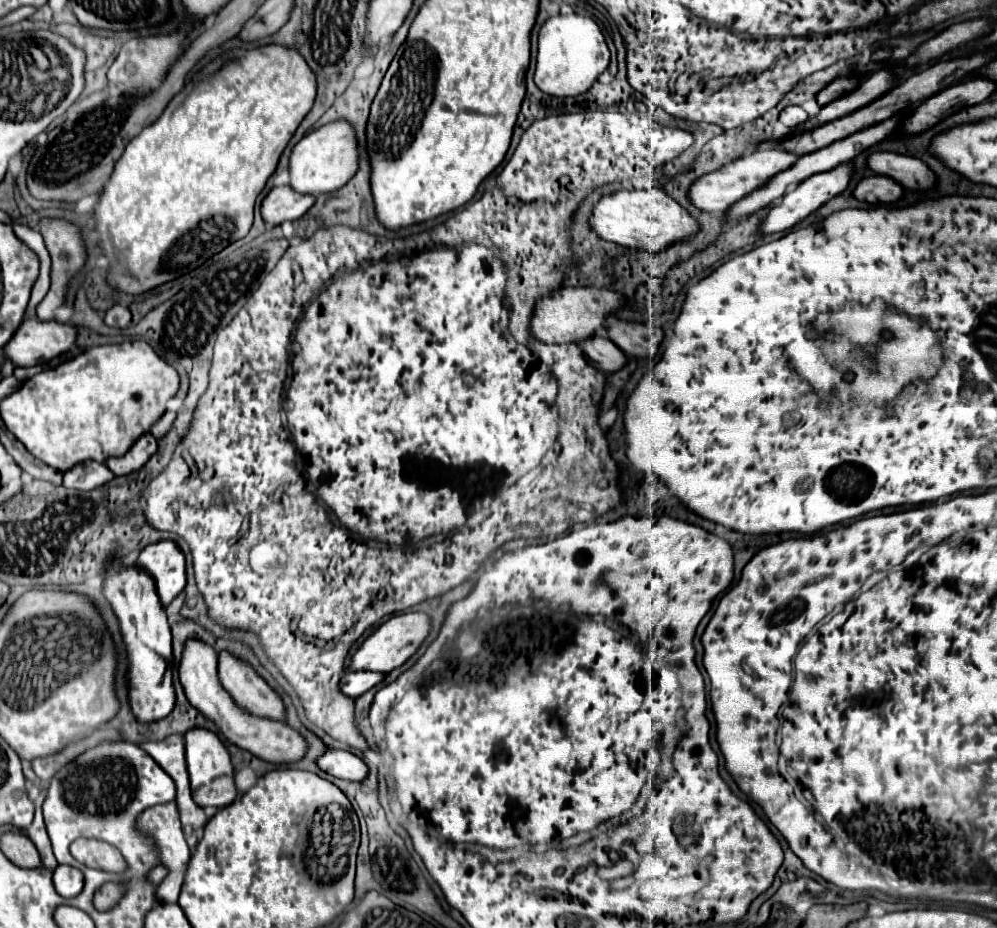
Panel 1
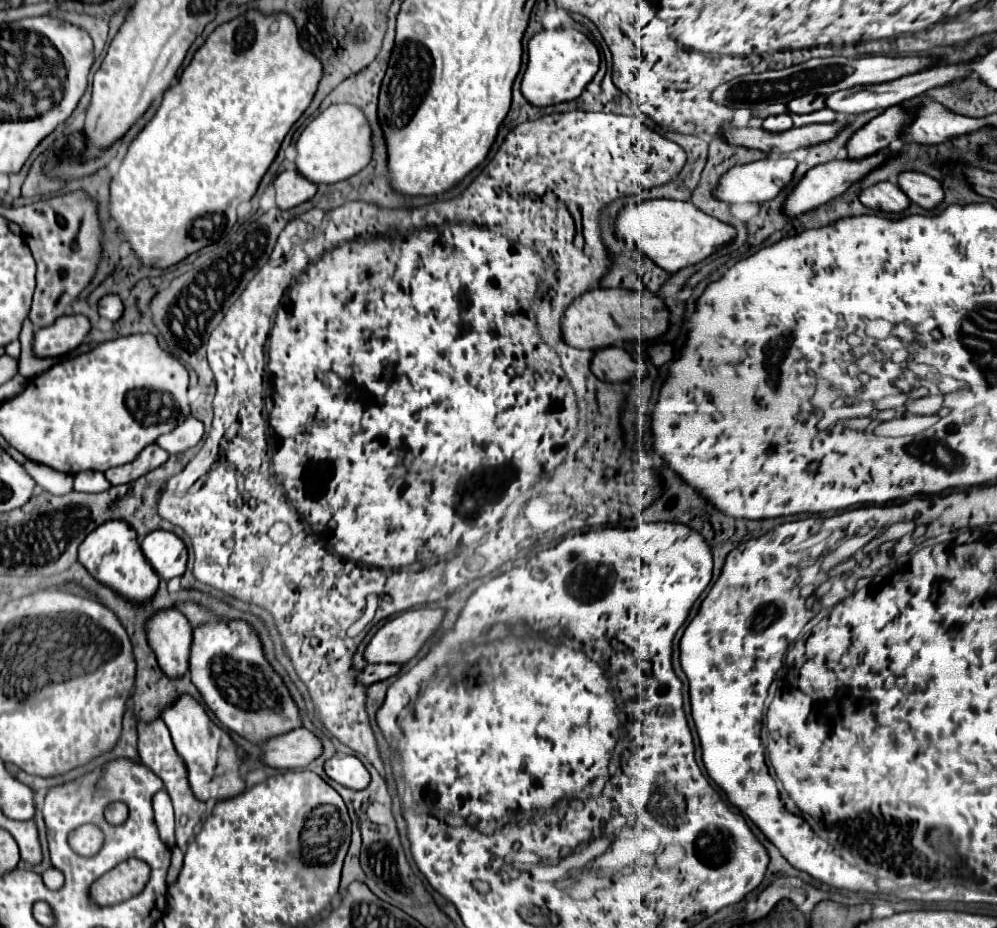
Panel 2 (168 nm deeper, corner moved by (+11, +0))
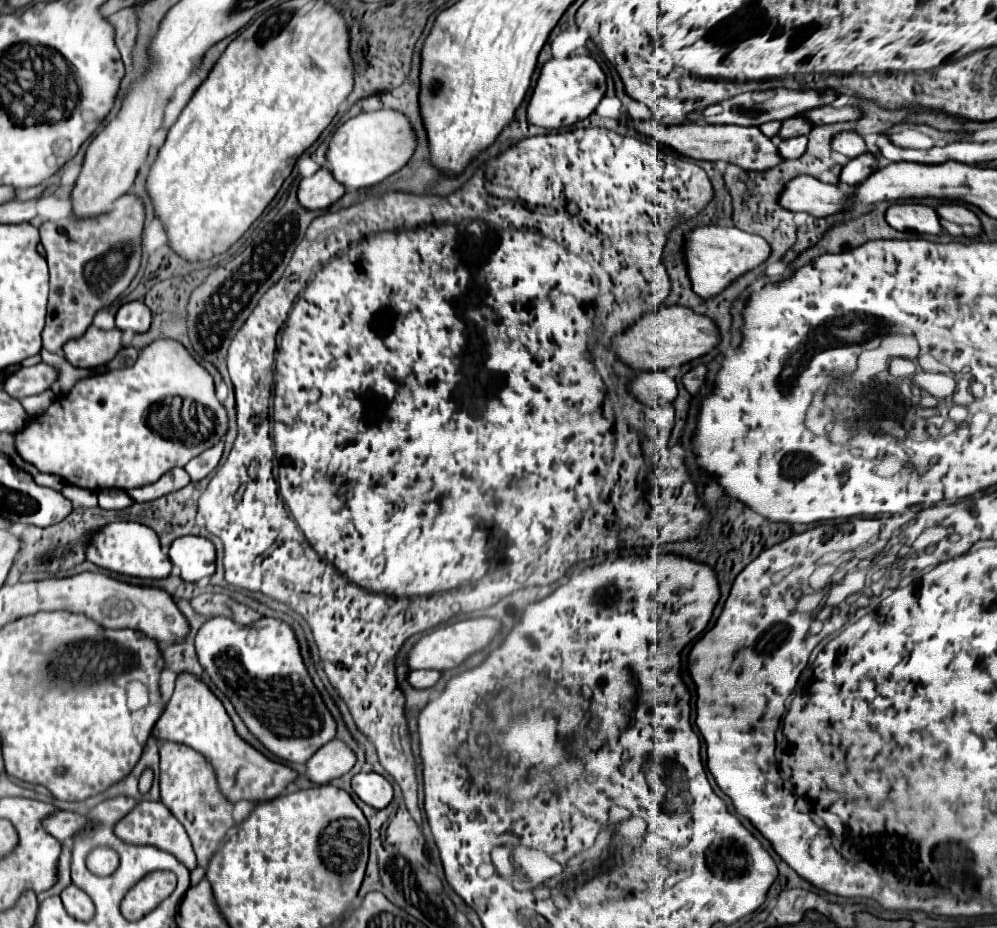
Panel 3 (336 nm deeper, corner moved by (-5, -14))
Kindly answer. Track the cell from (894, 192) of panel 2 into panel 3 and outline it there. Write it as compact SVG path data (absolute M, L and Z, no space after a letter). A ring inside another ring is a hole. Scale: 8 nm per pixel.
M896 203L886 211L886 223L896 231L916 231L938 235L942 231L932 207L920 203Z

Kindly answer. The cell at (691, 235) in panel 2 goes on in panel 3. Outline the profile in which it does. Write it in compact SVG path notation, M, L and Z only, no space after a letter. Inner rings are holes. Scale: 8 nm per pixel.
M706 223L690 229L684 237L684 263L692 283L692 291L702 299L718 295L730 281L742 273L754 269L770 255L770 245L758 237L744 233L736 227L720 227L716 223Z

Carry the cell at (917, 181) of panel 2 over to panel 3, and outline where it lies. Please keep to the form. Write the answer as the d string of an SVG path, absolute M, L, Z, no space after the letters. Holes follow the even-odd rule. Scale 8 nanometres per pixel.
M944 203L936 207L936 213L940 217L940 225L944 227L944 231L948 231L954 237L960 237L960 235L974 237L980 233L978 217L964 205Z

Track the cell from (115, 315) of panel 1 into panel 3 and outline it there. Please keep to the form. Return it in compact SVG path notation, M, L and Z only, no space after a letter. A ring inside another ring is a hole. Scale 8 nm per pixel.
M140 301L124 303L116 313L116 327L120 331L130 329L134 333L146 333L150 329L150 309Z

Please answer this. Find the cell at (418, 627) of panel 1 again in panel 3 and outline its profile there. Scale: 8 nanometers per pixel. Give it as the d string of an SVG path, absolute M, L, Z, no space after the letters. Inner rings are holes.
M476 617L476 619L462 619L450 625L442 625L434 629L432 633L426 633L420 637L420 641L410 649L406 657L408 669L436 669L436 671L446 671L458 667L468 655L474 651L484 649L490 639L498 633L500 623L490 617Z

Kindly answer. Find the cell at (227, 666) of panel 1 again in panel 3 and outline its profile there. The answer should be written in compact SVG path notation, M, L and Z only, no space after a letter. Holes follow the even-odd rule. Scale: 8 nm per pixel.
M224 617L208 619L196 633L196 655L210 681L230 699L248 731L276 757L288 763L306 763L324 743L334 739L336 723L302 663L294 631L278 619L266 619L264 629L242 627Z

